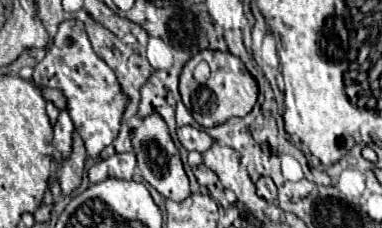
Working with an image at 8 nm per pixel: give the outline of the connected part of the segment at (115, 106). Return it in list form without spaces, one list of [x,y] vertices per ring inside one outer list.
[[[70,18],[58,26],[52,48],[46,50],[44,60],[40,60],[34,68],[34,82],[56,88],[68,98],[68,114],[86,144],[88,156],[98,158],[100,152],[116,140],[130,98],[122,92],[116,74],[94,54],[84,30],[84,22]]]

